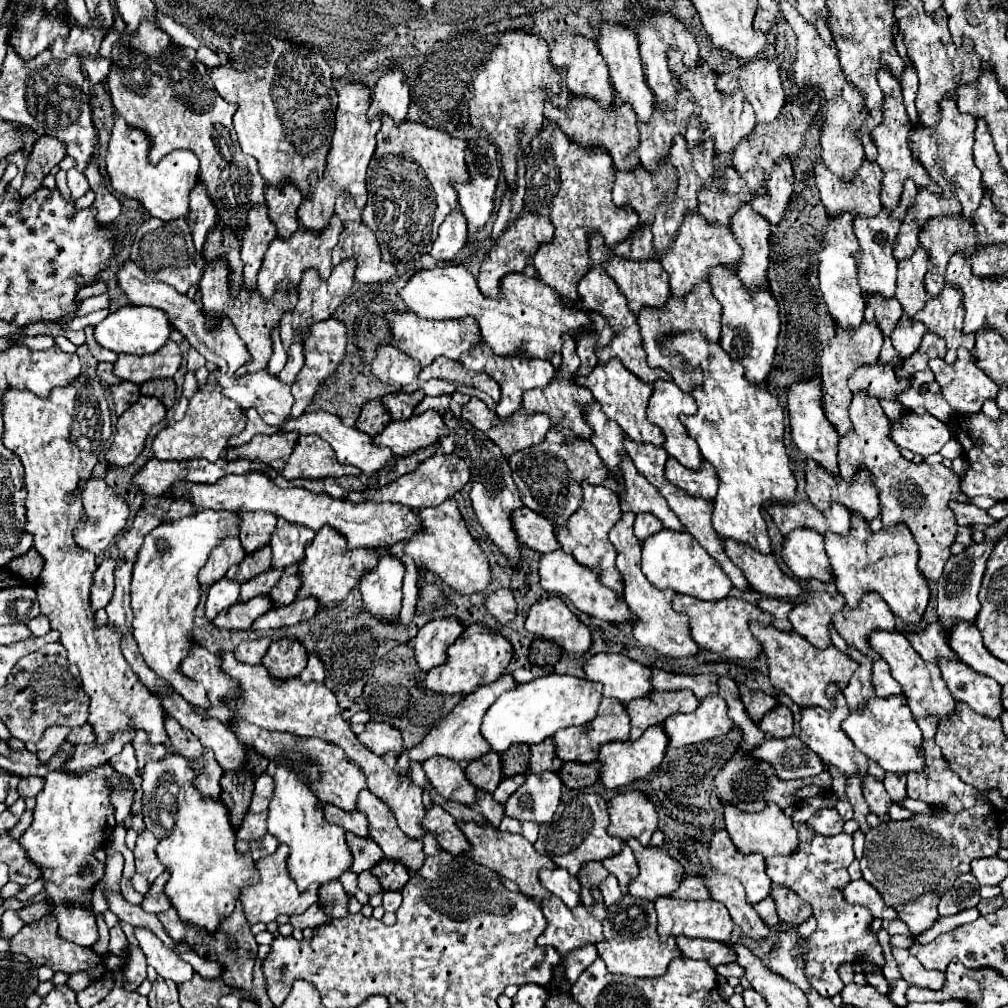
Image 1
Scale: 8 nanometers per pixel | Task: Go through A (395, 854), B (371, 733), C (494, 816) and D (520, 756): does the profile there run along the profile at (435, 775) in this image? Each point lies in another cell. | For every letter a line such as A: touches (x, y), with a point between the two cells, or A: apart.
A: apart
B: apart
C: touches (476, 797)
D: apart

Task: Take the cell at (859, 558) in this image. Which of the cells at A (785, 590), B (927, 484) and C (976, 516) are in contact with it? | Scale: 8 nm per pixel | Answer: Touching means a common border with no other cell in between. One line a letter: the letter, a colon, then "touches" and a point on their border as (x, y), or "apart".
A: apart
B: touches (917, 547)
C: apart

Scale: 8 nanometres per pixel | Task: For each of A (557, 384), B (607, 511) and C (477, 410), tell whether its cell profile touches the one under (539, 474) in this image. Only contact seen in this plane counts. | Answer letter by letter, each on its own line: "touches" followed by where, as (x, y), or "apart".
A: touches (571, 431)
B: touches (581, 500)
C: touches (531, 445)

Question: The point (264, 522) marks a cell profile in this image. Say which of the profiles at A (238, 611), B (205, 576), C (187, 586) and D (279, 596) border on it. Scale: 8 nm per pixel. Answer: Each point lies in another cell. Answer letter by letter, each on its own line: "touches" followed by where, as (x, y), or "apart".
A: apart
B: touches (241, 544)
C: touches (239, 524)
D: apart

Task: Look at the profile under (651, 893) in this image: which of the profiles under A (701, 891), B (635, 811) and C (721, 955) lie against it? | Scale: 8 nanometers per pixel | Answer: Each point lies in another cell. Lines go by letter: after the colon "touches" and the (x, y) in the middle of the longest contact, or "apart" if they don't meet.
A: touches (679, 885)
B: touches (637, 840)
C: apart

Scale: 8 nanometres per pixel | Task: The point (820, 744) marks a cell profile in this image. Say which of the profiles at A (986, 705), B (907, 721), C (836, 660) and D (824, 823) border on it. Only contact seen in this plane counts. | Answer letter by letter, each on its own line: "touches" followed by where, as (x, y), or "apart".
A: apart
B: touches (851, 739)
C: touches (829, 697)
D: apart

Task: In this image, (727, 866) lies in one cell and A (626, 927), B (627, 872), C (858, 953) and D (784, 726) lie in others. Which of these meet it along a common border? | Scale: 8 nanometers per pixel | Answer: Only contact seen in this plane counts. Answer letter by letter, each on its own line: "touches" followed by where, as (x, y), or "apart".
A: apart
B: apart
C: touches (767, 872)
D: apart

